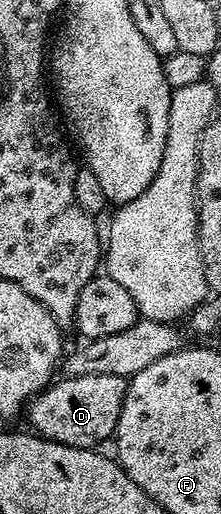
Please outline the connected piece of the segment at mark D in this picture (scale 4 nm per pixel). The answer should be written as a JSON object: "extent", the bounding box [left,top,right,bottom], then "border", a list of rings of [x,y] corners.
{"extent":[25,374,128,450],"border":[[[86,374],[85,376],[60,377],[41,394],[31,399],[25,410],[25,418],[31,421],[34,433],[73,448],[86,450],[98,447],[115,433],[115,420],[121,416],[121,404],[125,400],[128,379],[121,376]]]}

